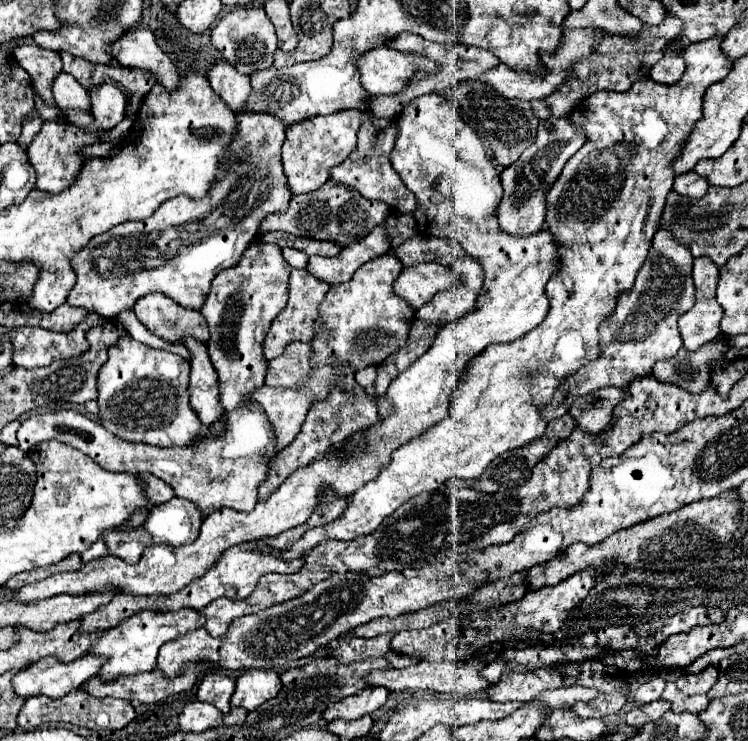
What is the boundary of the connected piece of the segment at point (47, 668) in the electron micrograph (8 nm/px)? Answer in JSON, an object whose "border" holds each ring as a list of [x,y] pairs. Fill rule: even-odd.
{"border":[[[82,656],[68,664],[44,658],[20,670],[12,678],[12,688],[18,696],[48,696],[52,700],[64,698],[70,690],[80,688],[100,668],[100,656]]]}

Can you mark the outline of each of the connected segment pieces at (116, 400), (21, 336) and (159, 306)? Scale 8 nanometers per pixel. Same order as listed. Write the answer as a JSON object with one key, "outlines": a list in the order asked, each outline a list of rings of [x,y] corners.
{"outlines":[[[[130,336],[120,338],[120,342],[108,350],[108,360],[98,374],[100,422],[104,424],[104,428],[110,428],[116,436],[124,440],[146,442],[152,446],[190,444],[198,434],[202,434],[204,426],[200,424],[200,420],[196,420],[196,414],[192,412],[192,406],[188,402],[188,376],[190,376],[190,364],[186,358],[166,350],[150,348],[142,342],[136,342]]],[[[84,320],[84,324],[78,324],[70,334],[62,332],[50,332],[44,328],[12,328],[10,340],[12,340],[12,364],[32,370],[50,366],[58,358],[72,358],[80,356],[88,350],[88,342],[84,338],[84,332],[90,328],[90,320]]],[[[150,294],[136,302],[136,318],[156,336],[162,336],[168,342],[180,342],[182,332],[192,338],[206,342],[208,326],[200,312],[180,308],[176,302],[168,300],[164,294]]]]}

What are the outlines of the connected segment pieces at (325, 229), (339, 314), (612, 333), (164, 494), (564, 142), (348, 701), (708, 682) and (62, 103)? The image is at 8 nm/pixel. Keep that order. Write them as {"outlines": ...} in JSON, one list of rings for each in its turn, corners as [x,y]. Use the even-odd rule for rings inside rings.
{"outlines":[[[[328,180],[318,190],[292,196],[290,206],[286,212],[272,212],[268,214],[260,224],[260,234],[282,230],[294,236],[304,238],[316,238],[316,240],[332,240],[338,244],[352,244],[356,240],[362,240],[374,226],[384,222],[390,216],[388,204],[382,202],[370,202],[362,198],[356,190],[350,190],[334,180]]],[[[390,252],[360,266],[350,282],[330,286],[324,302],[318,306],[318,320],[314,322],[314,338],[310,340],[312,372],[304,376],[302,386],[298,388],[262,386],[250,394],[250,398],[256,400],[266,410],[272,428],[276,432],[278,450],[288,446],[298,436],[312,404],[322,402],[330,396],[332,388],[342,378],[344,364],[348,364],[354,372],[366,366],[380,366],[390,354],[404,348],[404,344],[408,342],[410,326],[414,322],[414,310],[404,298],[400,300],[400,296],[396,296],[392,288],[402,268],[404,266]],[[368,334],[372,334],[370,342],[366,342]]],[[[658,230],[654,234],[648,258],[640,268],[632,290],[620,298],[616,312],[600,326],[600,360],[588,364],[588,368],[580,368],[578,374],[570,376],[564,386],[554,392],[552,402],[542,412],[546,422],[564,416],[576,396],[580,398],[608,386],[626,388],[634,378],[652,374],[656,360],[676,356],[682,346],[678,318],[694,306],[692,262],[694,258],[688,248],[674,240],[670,232]]],[[[140,476],[144,484],[144,494],[152,506],[164,504],[168,498],[174,498],[174,488],[166,484],[164,480],[158,480],[156,476]]],[[[554,118],[540,120],[536,142],[522,152],[522,156],[508,168],[502,170],[502,186],[504,196],[498,206],[498,224],[500,230],[512,236],[532,236],[542,230],[544,216],[546,216],[546,194],[548,188],[556,182],[556,176],[560,176],[560,168],[564,168],[568,156],[576,152],[584,144],[584,134],[576,132],[572,124],[568,124],[568,118]]],[[[366,688],[364,692],[360,692],[356,696],[348,696],[348,698],[336,702],[332,708],[328,708],[324,712],[324,720],[332,722],[336,718],[352,720],[358,716],[366,716],[366,714],[372,714],[374,710],[378,710],[386,700],[388,700],[386,688]]],[[[714,666],[702,670],[700,674],[680,674],[676,680],[678,690],[684,694],[706,694],[714,682],[716,682]]],[[[60,74],[52,86],[54,102],[60,110],[84,110],[90,112],[90,94],[88,90],[74,80],[70,74]]]]}

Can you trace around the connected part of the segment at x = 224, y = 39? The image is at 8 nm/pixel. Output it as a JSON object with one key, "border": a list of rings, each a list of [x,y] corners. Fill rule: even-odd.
{"border":[[[236,8],[222,16],[222,20],[212,30],[212,44],[238,72],[252,74],[272,66],[272,56],[276,46],[276,32],[262,8]]]}

